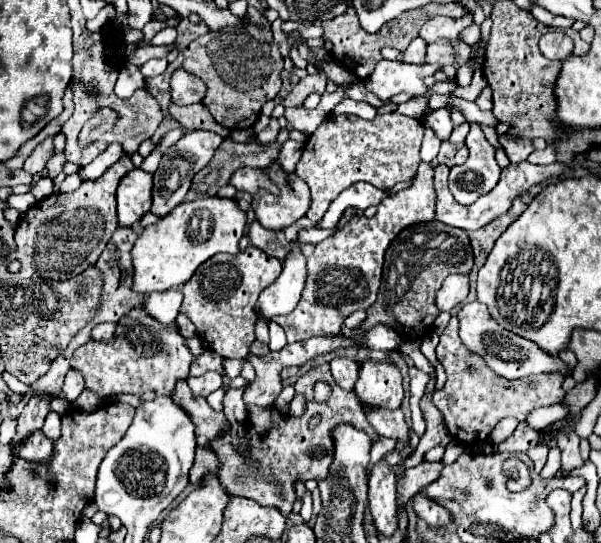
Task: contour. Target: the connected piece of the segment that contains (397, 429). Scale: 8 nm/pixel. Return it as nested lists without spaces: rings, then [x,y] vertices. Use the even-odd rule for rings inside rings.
[[[362,407],[366,413],[368,423],[374,427],[378,435],[392,437],[392,439],[406,439],[408,441],[408,425],[404,421],[404,413],[400,409],[394,411],[370,411],[370,407]]]

